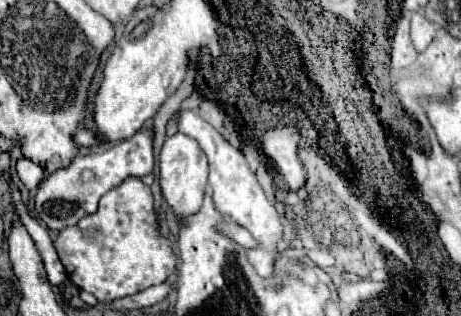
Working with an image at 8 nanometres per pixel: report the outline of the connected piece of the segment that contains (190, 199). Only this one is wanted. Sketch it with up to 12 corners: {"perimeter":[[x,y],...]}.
{"perimeter":[[180,132],[160,152],[160,187],[184,224],[200,210],[208,162]]}

